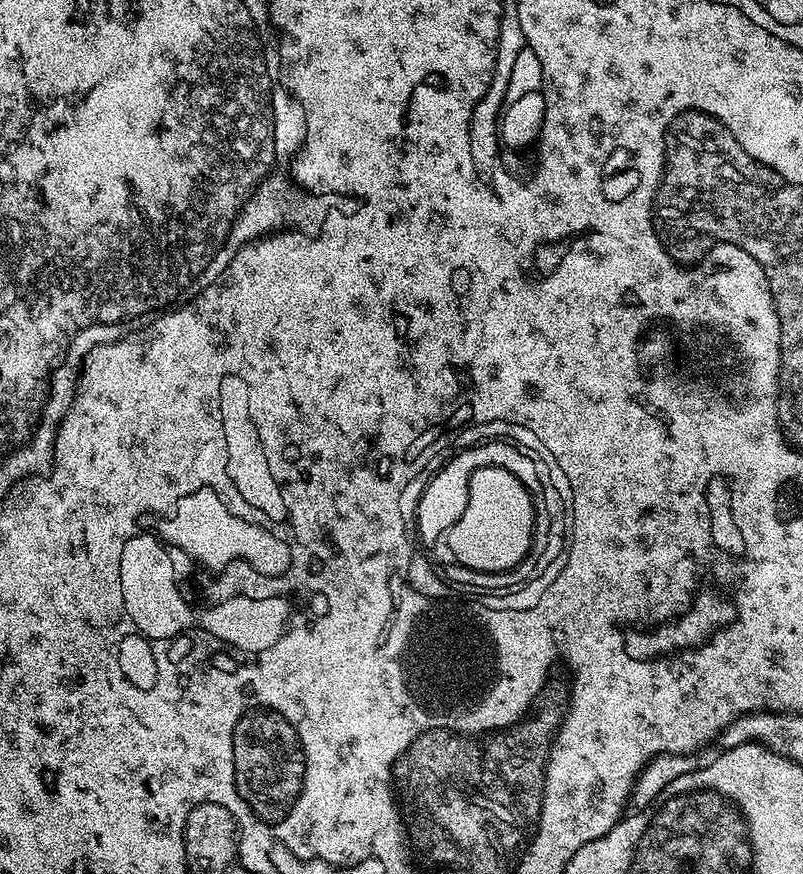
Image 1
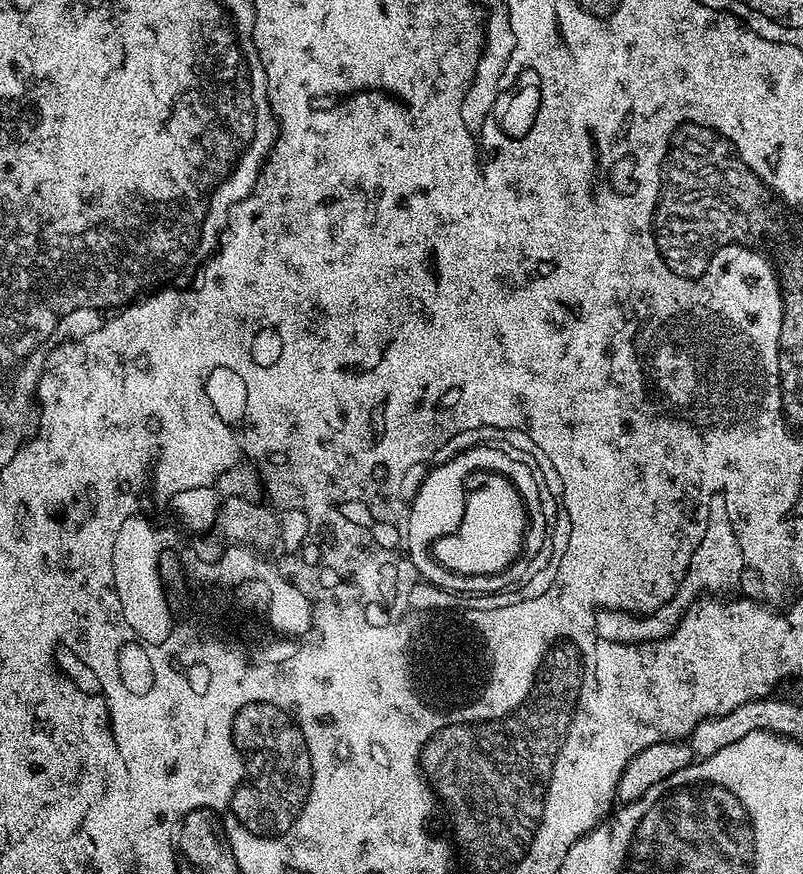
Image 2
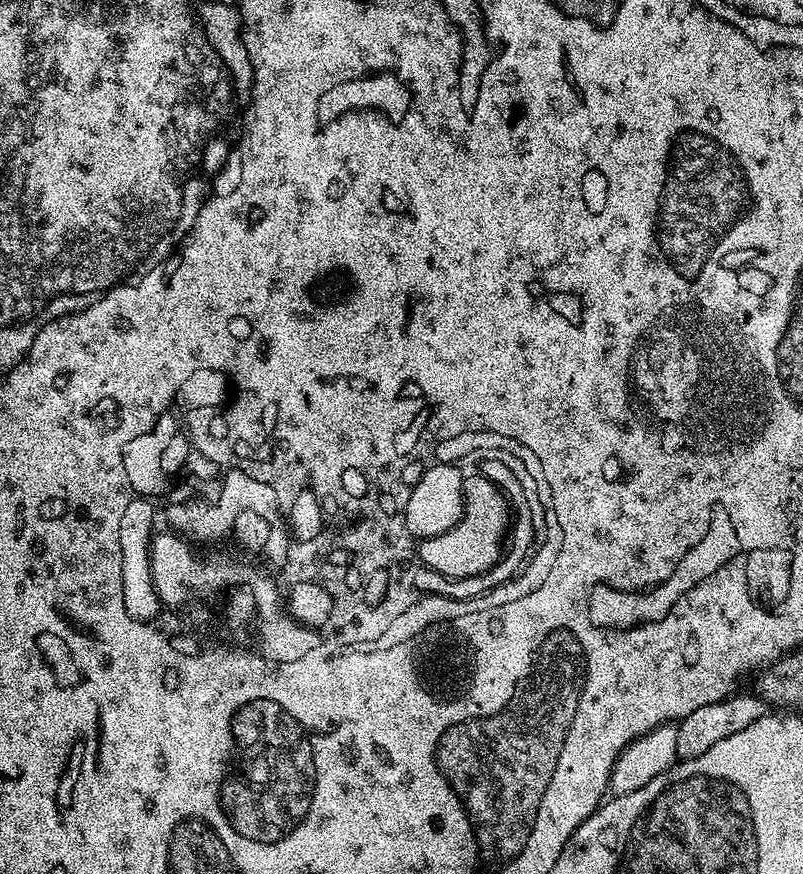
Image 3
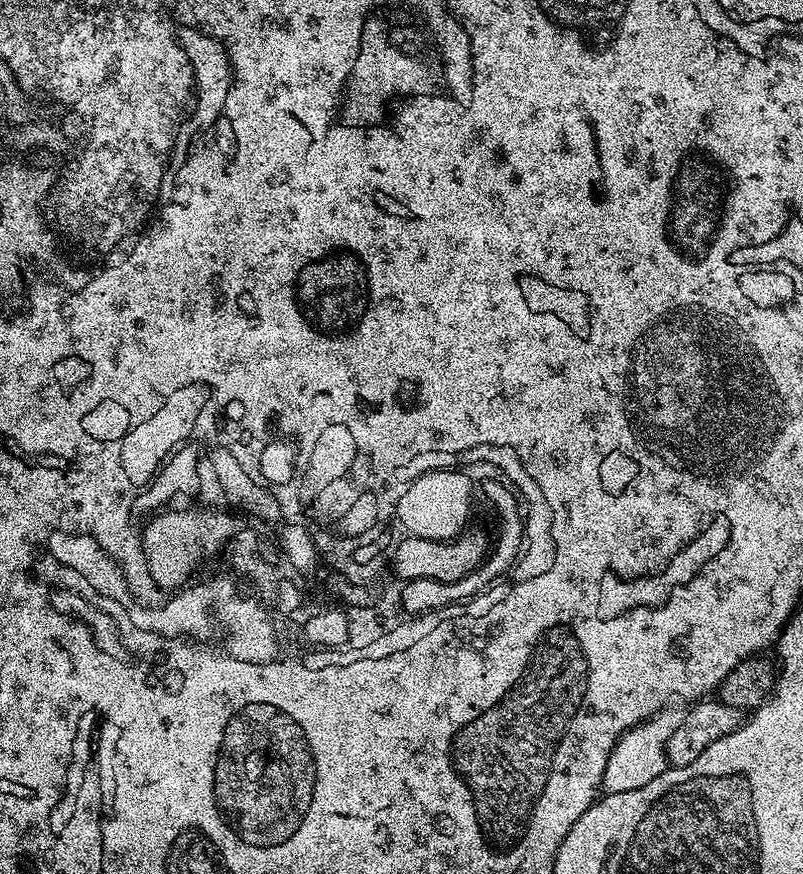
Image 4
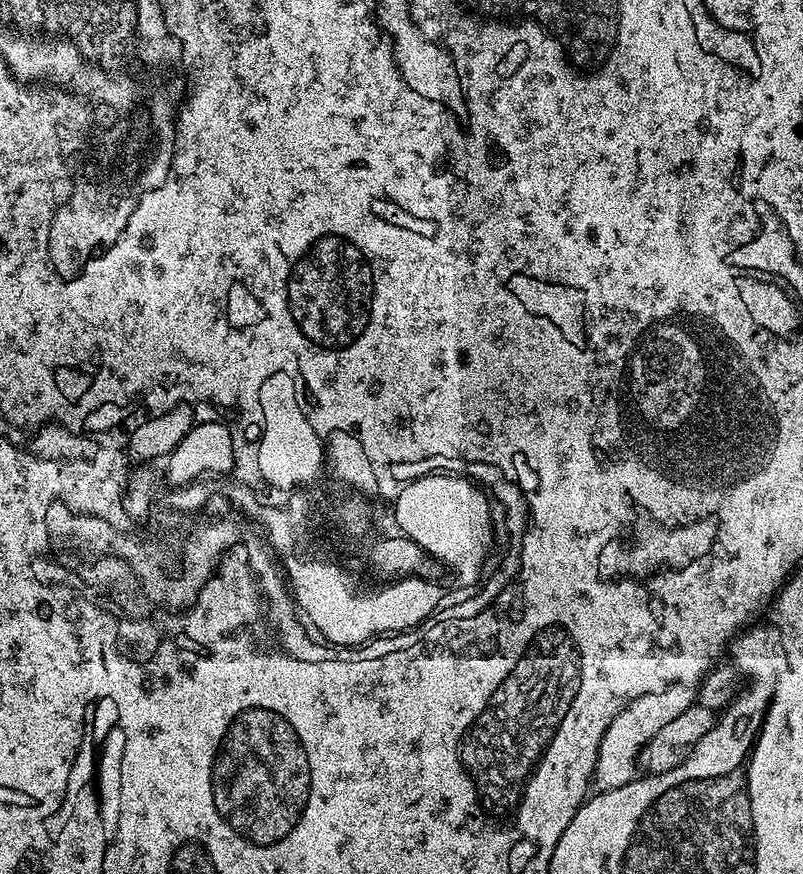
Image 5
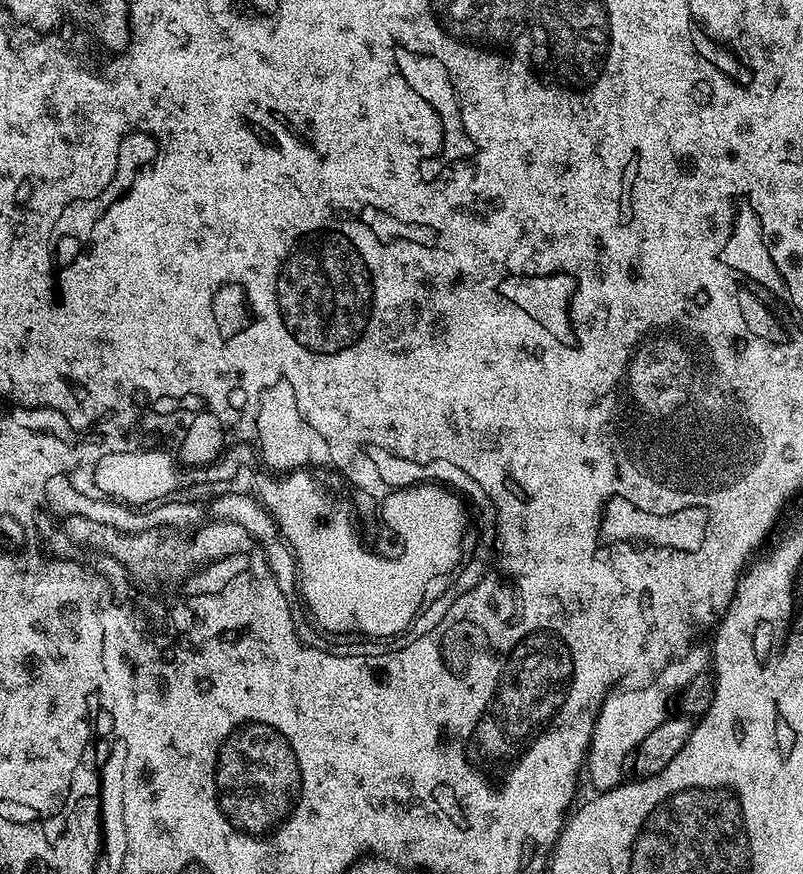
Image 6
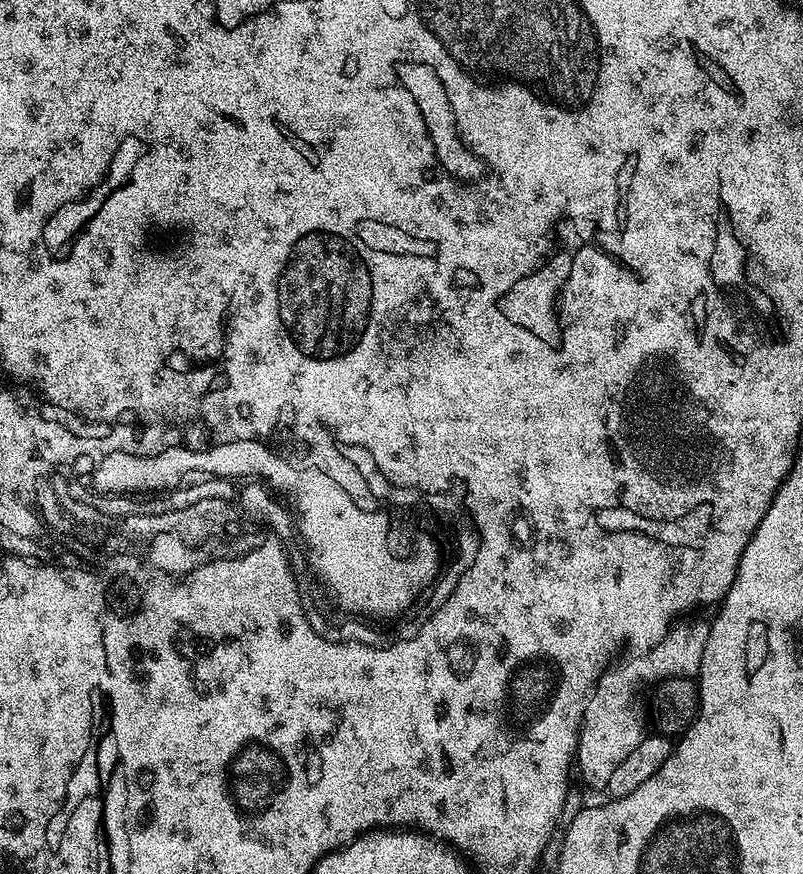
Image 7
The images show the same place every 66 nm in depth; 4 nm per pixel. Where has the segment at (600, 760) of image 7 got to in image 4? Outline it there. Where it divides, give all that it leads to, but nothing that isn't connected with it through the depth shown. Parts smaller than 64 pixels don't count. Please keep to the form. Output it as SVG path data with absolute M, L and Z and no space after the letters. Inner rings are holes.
M665 706L658 709L649 720L644 720L629 732L625 732L619 742L610 750L601 784L601 789L606 794L641 789L642 786L646 786L665 771L668 767L666 742L670 740L670 734L674 734L674 730L678 730L678 726L682 726L682 718L685 714L683 707L672 707Z

